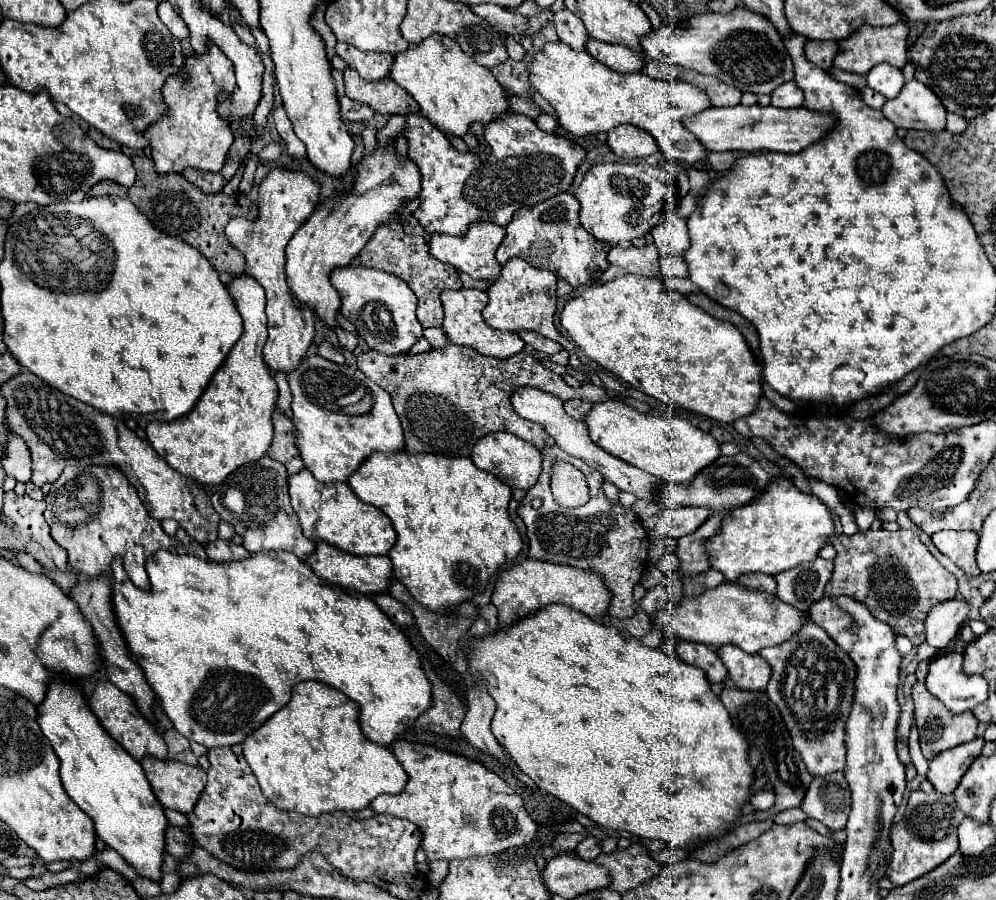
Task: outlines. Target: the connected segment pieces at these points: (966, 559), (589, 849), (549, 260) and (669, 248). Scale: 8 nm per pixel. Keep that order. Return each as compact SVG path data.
M938 531L932 535L932 543L966 575L980 575L980 569L974 561L978 545L978 535L974 531Z
M586 837L578 847L576 847L576 853L582 857L582 859L596 859L600 853L602 853L602 841L596 839L596 837Z
M560 193L540 205L522 207L514 213L512 221L506 225L506 237L496 251L496 259L504 265L510 257L520 257L532 267L548 269L556 273L556 277L566 279L572 287L578 287L590 283L594 271L604 271L610 265L606 259L610 249L610 243L604 243L582 229L578 221L578 199L570 193Z
M678 213L666 215L666 219L652 229L652 237L656 239L660 257L684 255L686 249L690 247L686 221Z

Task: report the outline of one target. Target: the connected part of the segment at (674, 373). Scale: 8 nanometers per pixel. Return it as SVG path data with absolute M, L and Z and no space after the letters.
M628 273L608 283L592 285L566 301L560 319L562 327L590 361L662 403L680 405L720 423L734 423L738 417L754 411L762 395L762 365L750 353L742 333L734 325L704 313L684 295L670 291L660 275L640 277Z

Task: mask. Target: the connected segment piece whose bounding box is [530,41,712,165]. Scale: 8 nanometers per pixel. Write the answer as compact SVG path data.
M562 41L548 43L530 65L530 83L556 109L560 127L576 137L606 133L618 125L636 125L648 131L666 159L692 165L708 155L708 149L684 127L682 119L712 107L702 89L686 81L658 81L638 73L616 73L586 51L574 51Z

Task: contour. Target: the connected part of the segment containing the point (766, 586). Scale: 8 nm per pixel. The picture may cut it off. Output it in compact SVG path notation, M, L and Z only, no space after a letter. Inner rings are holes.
M746 573L740 575L736 579L738 585L750 587L750 589L758 589L758 591L766 591L766 593L776 593L776 581L772 575L762 575L762 573Z

